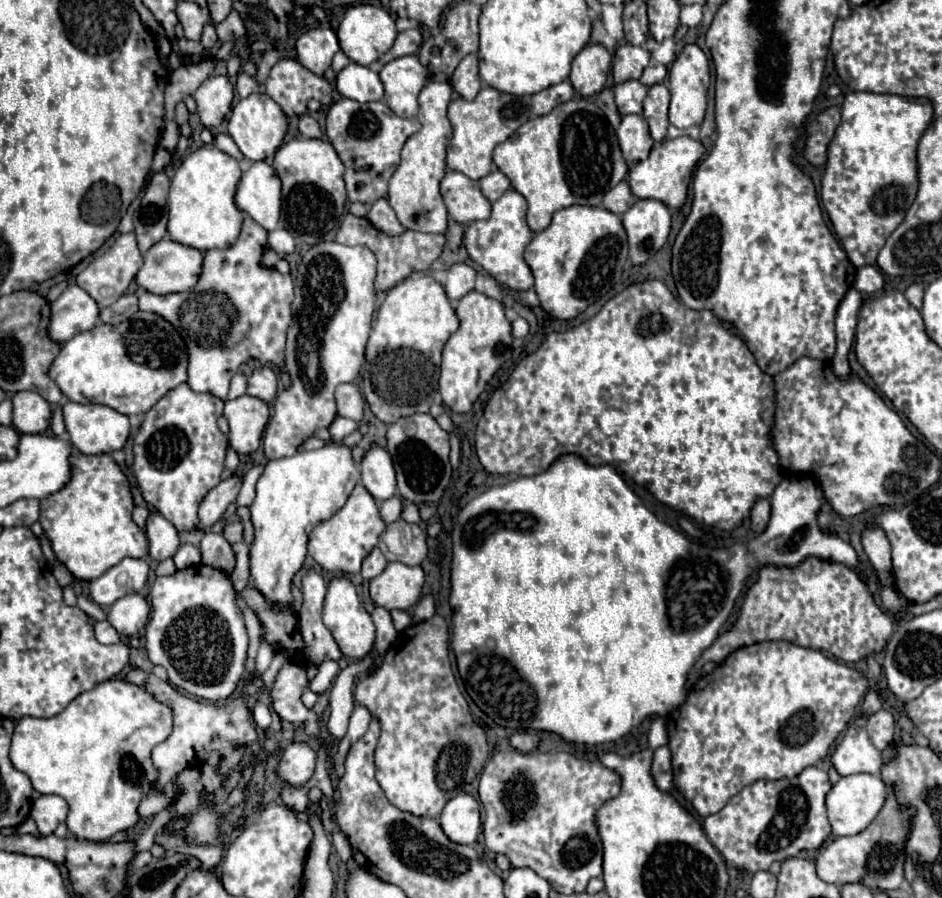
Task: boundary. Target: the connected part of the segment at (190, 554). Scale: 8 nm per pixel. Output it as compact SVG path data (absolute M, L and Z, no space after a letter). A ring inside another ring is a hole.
M185 544L185 546L179 548L179 552L173 556L173 562L175 562L177 570L189 568L189 566L193 566L193 564L199 564L199 562L201 562L199 548L193 548L191 544Z

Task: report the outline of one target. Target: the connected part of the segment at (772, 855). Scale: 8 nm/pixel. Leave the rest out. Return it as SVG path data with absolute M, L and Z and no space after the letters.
M805 768L795 778L781 780L757 780L735 794L717 814L703 820L703 830L711 844L723 854L723 858L735 868L755 874L757 870L769 870L771 862L797 856L801 850L817 850L831 836L831 824L827 820L825 796L831 790L831 782L825 770Z

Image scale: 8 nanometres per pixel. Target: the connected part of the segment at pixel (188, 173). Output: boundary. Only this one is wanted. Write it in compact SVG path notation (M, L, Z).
M203 146L191 152L171 178L171 190L167 198L169 236L175 242L197 248L201 252L233 246L243 222L243 212L235 206L233 200L239 178L241 170L237 160L227 156L225 152L219 152L215 146Z

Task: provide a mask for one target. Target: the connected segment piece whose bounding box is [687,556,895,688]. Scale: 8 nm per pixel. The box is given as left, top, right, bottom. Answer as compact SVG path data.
M817 556L805 558L797 566L767 564L759 568L757 580L747 590L733 628L721 634L695 664L687 688L701 676L705 662L713 660L719 664L737 648L755 642L785 640L803 648L829 652L845 662L857 662L879 652L887 644L893 628L893 618L875 604L869 586L849 566Z

